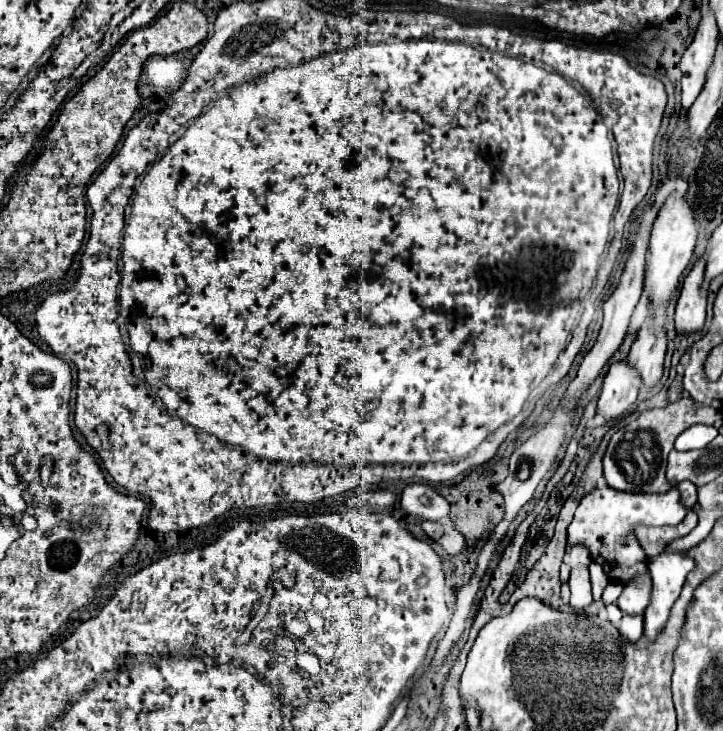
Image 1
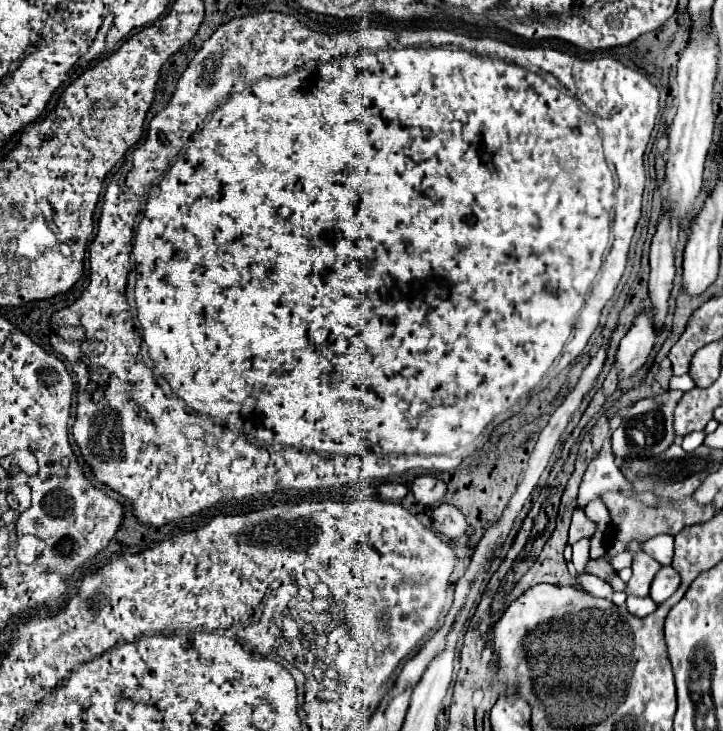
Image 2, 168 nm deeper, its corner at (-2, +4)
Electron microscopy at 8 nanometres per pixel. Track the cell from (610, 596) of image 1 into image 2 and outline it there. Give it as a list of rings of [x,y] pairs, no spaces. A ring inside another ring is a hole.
[[[578,573],[576,575],[576,585],[580,585],[584,591],[588,591],[588,593],[592,593],[592,595],[596,595],[596,597],[612,597],[612,593],[614,593],[614,589],[608,585],[608,583],[604,583],[602,579],[598,579],[598,577],[592,577],[592,575],[584,575],[584,573]]]

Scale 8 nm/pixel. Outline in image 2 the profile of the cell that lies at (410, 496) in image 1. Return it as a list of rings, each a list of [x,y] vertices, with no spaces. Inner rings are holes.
[[[420,475],[412,483],[412,493],[414,493],[416,501],[422,505],[436,505],[442,501],[442,497],[446,493],[446,483],[432,475]]]

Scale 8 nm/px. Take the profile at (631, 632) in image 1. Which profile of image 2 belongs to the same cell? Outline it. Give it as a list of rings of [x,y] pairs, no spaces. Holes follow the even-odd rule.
[[[628,597],[626,607],[628,607],[628,611],[634,613],[636,617],[646,617],[646,615],[650,615],[652,611],[656,611],[658,605],[656,605],[650,597]]]

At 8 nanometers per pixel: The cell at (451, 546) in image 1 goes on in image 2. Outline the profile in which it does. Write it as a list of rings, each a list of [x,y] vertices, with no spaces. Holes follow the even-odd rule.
[[[442,503],[432,513],[432,529],[444,535],[446,539],[458,539],[460,535],[466,533],[468,525],[466,525],[464,515],[454,505]]]

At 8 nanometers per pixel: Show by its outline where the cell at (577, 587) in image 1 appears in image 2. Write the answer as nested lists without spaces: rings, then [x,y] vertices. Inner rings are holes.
[[[580,539],[578,543],[572,545],[572,549],[574,549],[572,563],[578,573],[584,573],[584,565],[588,563],[588,547],[590,547],[590,539]]]

